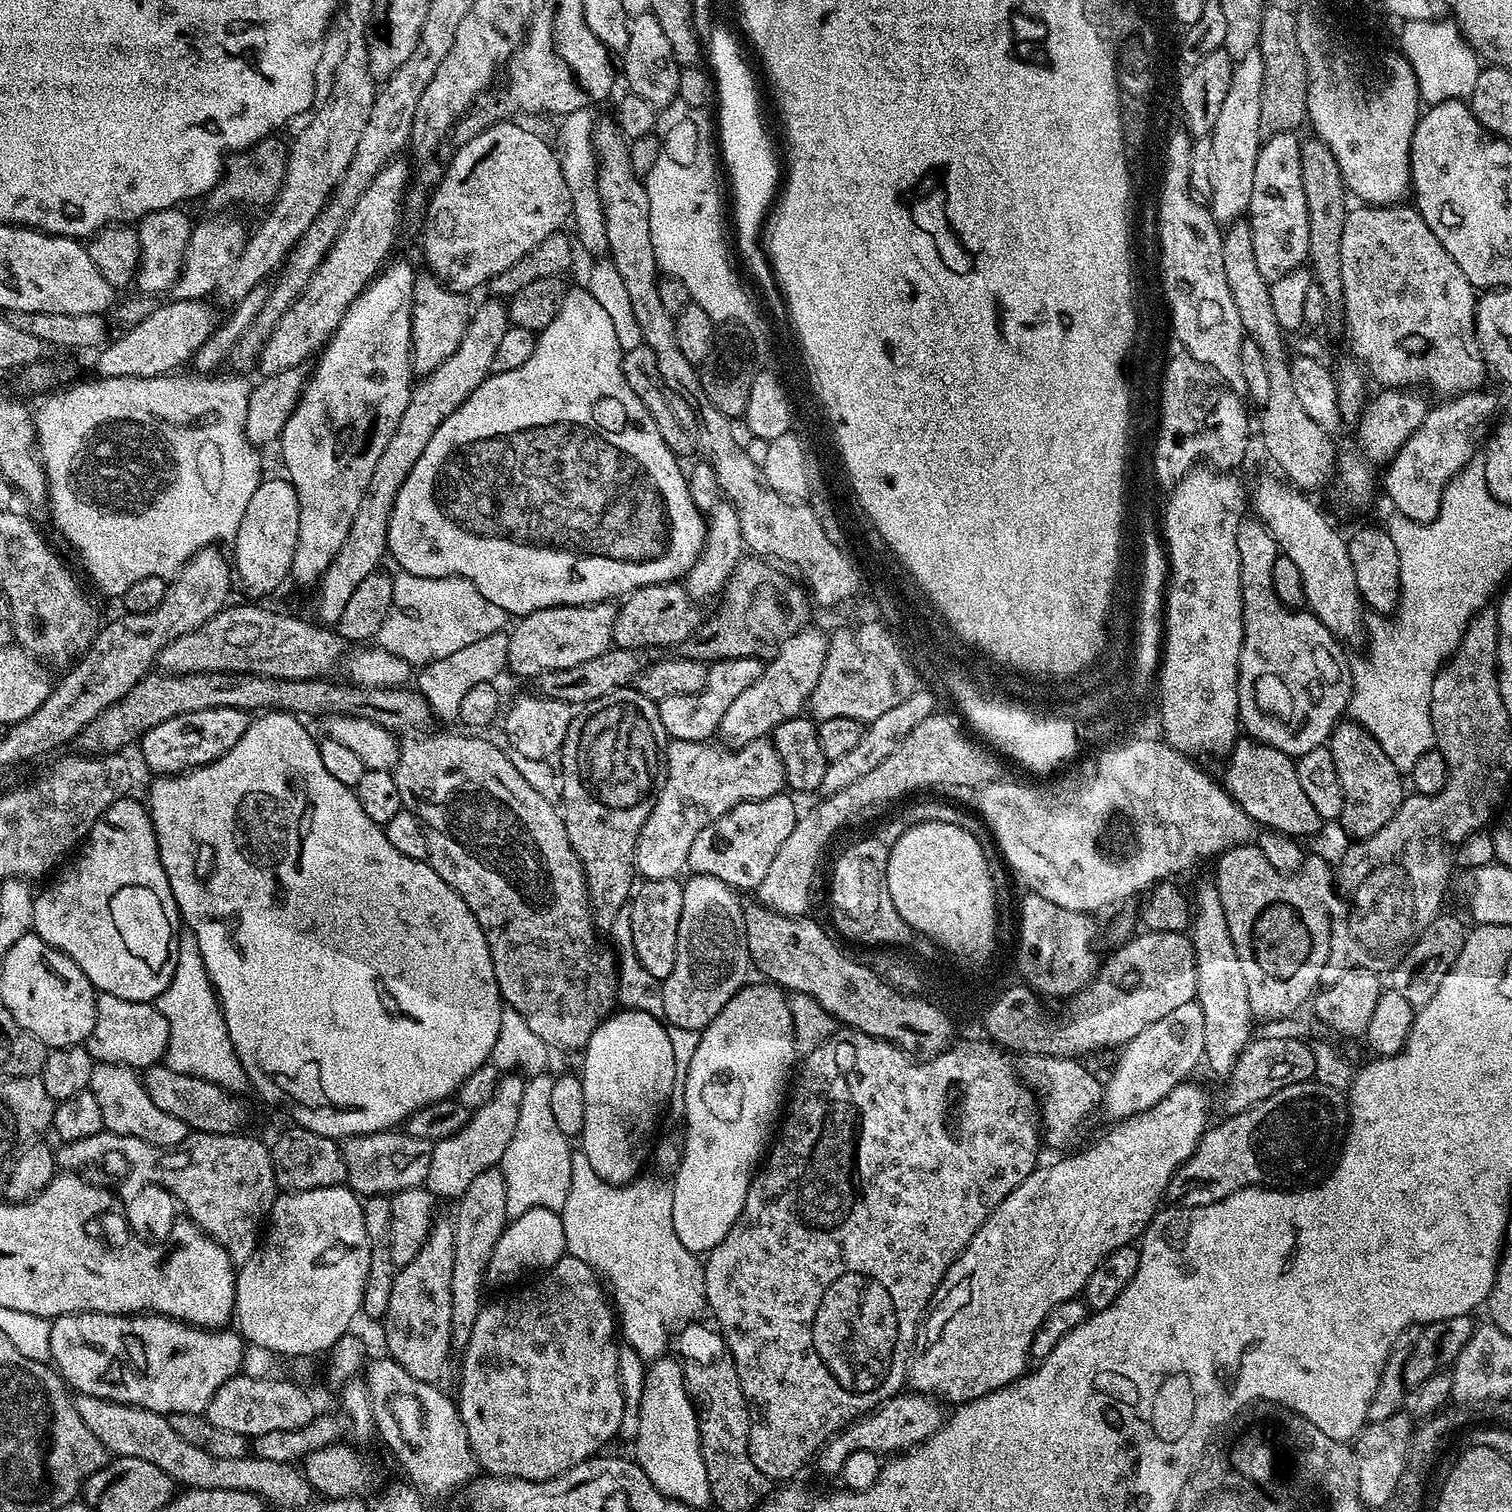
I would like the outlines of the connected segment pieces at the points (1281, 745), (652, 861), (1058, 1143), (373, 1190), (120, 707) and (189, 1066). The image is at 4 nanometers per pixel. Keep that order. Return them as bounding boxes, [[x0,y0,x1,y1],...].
[[1238,546,1353,758],[636,738,785,880],[1023,1054,1102,1148],[342,1130,432,1198],[78,672,433,754],[154,931,249,1094]]

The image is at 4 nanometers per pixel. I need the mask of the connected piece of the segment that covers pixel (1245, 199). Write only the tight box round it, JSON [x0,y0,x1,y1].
[1206,47,1262,222]

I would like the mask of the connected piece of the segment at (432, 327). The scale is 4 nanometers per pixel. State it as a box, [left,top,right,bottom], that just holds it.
[412,274,470,374]

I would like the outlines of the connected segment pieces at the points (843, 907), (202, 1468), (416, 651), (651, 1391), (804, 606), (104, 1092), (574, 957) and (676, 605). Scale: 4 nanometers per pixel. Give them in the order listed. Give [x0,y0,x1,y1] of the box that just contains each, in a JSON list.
[[828,838,898,946],[75,1394,310,1508],[388,574,510,666],[634,1358,712,1510],[687,558,809,662],[88,1063,190,1148],[392,732,618,1052],[612,582,694,650]]

